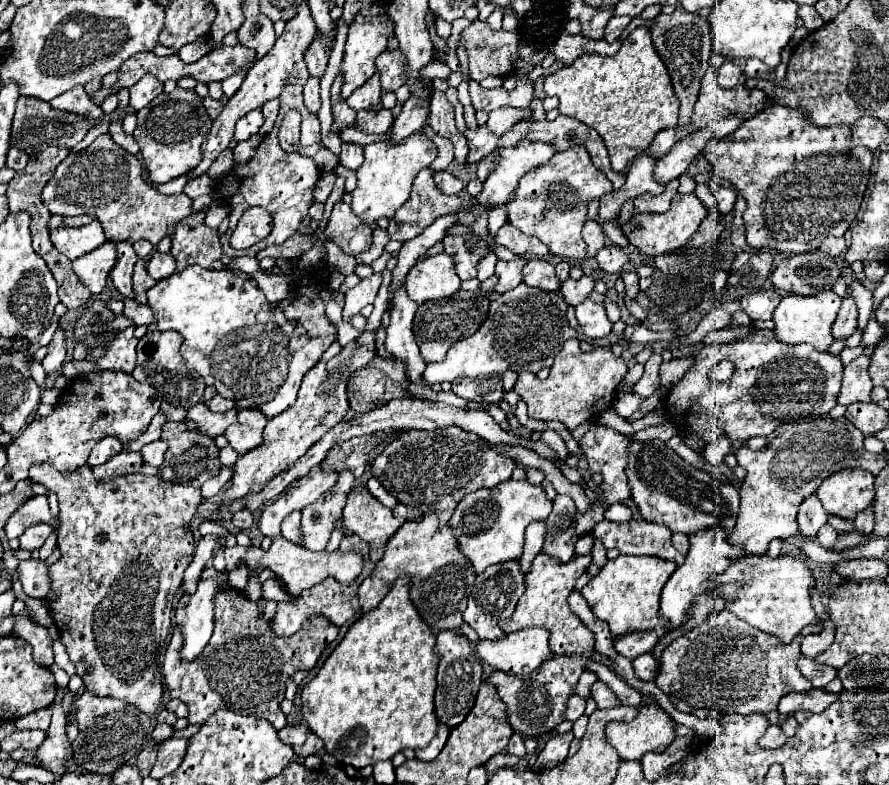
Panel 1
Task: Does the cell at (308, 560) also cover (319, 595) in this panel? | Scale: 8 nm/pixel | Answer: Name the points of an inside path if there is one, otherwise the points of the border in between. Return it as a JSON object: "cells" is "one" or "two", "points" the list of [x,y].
{"cells":"two","points":[[289,597],[314,587],[330,576],[341,583],[351,584],[363,570],[364,561],[362,555],[355,552],[340,552],[338,550]]}

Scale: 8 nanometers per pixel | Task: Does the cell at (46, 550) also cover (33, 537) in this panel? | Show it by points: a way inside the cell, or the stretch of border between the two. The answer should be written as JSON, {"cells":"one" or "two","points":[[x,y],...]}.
{"cells":"two","points":[[39,550],[43,546],[47,538],[50,537],[50,535],[54,532],[54,530]]}

